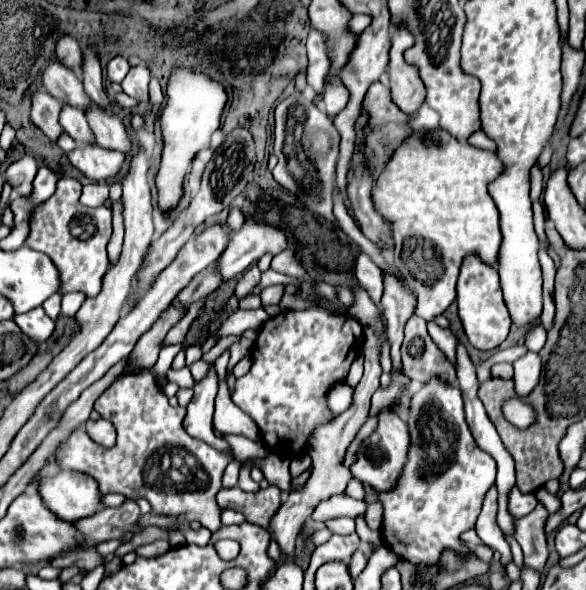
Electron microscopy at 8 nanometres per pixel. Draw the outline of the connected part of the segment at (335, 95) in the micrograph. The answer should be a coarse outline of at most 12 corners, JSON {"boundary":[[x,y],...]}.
{"boundary":[[337,75],[326,78],[322,105],[334,119],[349,91]]}

